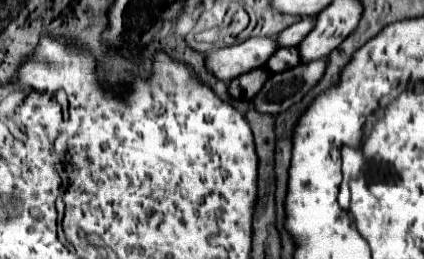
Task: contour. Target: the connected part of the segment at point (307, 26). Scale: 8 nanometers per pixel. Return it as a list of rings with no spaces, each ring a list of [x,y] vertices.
[[[315,16],[309,18],[301,18],[299,22],[295,22],[293,26],[289,26],[285,32],[279,34],[279,46],[297,46],[311,30],[313,30],[313,24],[315,24]]]

